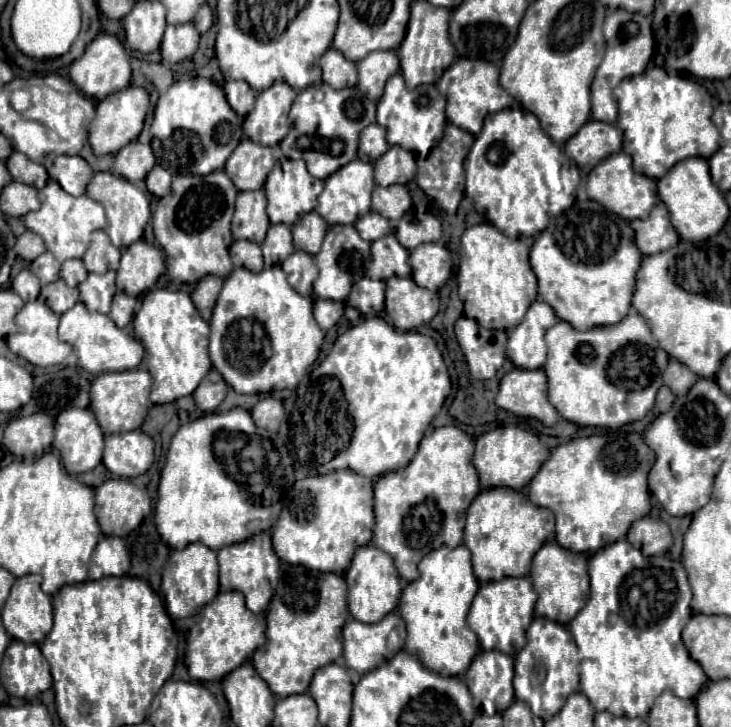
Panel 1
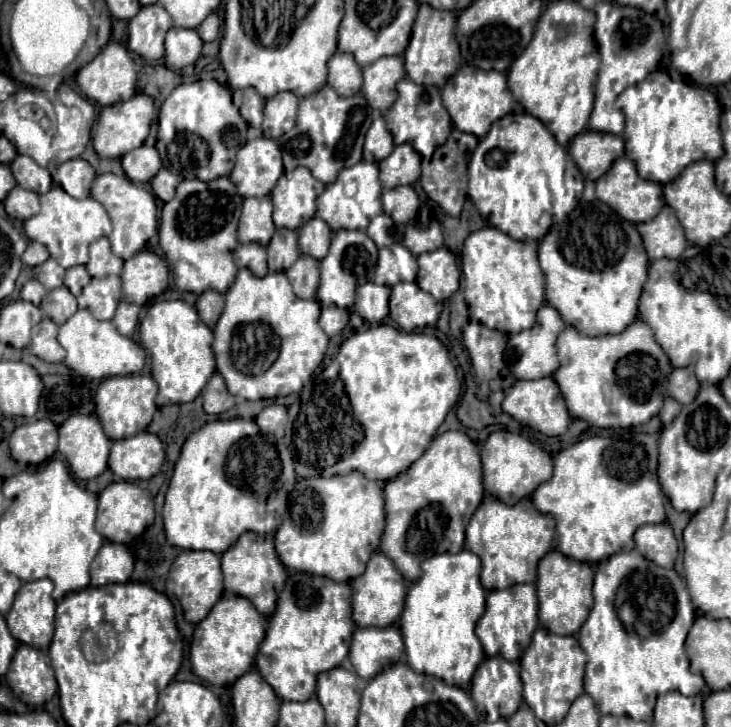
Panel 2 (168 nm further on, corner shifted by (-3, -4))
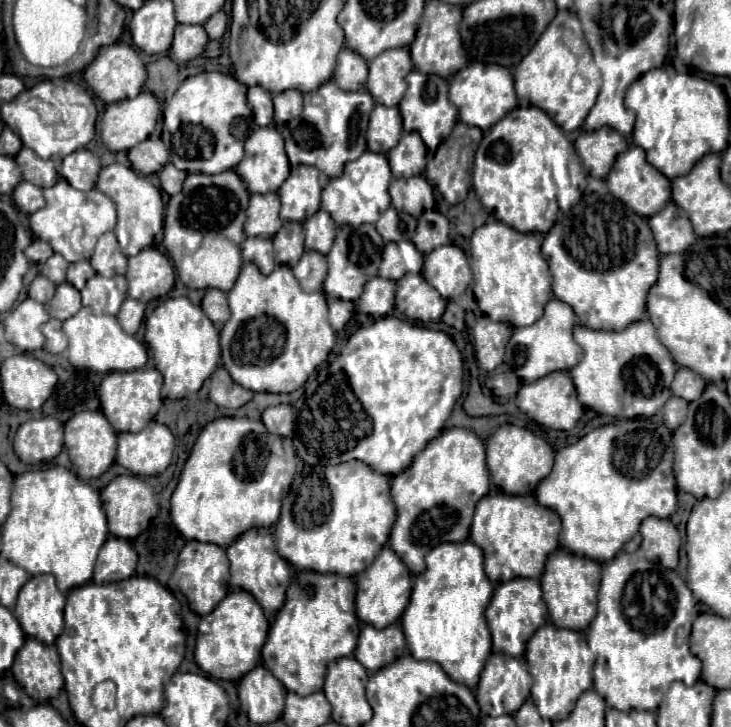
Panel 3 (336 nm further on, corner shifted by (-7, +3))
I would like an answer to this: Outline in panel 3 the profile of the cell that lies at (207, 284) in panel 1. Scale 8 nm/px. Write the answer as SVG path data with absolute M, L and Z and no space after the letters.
M209 288L203 296L203 312L209 316L209 320L215 324L217 330L223 328L223 324L229 320L231 312L227 308L227 294L217 290L217 288Z

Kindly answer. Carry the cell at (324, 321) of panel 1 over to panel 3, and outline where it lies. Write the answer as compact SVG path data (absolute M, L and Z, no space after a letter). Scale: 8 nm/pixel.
M331 300L329 302L329 324L333 326L333 330L341 332L345 328L345 324L351 320L353 316L353 302L349 300Z

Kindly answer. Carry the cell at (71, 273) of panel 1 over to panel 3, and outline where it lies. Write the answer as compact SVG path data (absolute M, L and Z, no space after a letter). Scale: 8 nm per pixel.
M81 260L81 262L73 262L69 264L69 270L67 270L67 282L71 286L75 286L77 290L81 290L85 286L85 282L95 276L95 270L91 268L91 264L87 260Z

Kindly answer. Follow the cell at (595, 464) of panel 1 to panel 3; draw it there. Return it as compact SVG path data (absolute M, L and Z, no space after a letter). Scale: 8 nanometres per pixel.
M647 418L621 420L591 430L579 442L561 448L555 454L555 466L551 474L539 482L535 494L539 504L555 510L561 516L563 530L560 546L569 548L577 556L597 562L609 562L623 546L639 534L639 524L647 516L669 518L677 510L677 486L673 474L673 440L671 430L665 424L657 424Z

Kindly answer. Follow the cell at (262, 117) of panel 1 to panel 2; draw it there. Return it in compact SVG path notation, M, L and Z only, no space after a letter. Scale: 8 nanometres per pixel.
M281 91L279 95L267 99L263 135L269 139L279 139L287 129L293 127L297 117L297 97L291 91Z

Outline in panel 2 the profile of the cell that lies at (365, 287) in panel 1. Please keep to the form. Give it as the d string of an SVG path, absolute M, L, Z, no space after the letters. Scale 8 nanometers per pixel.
M365 283L359 287L359 295L355 301L353 311L367 319L371 325L379 325L381 319L387 317L387 299L390 297L390 288L377 283Z

